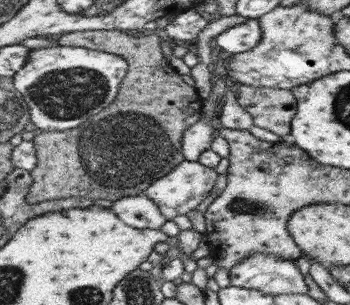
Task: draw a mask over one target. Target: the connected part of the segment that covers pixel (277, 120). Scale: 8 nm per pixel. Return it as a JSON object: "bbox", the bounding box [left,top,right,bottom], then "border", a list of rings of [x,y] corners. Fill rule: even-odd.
{"bbox":[238,83,296,138],"border":[[[239,83],[238,104],[253,117],[253,124],[288,138],[296,100],[289,90]]]}

